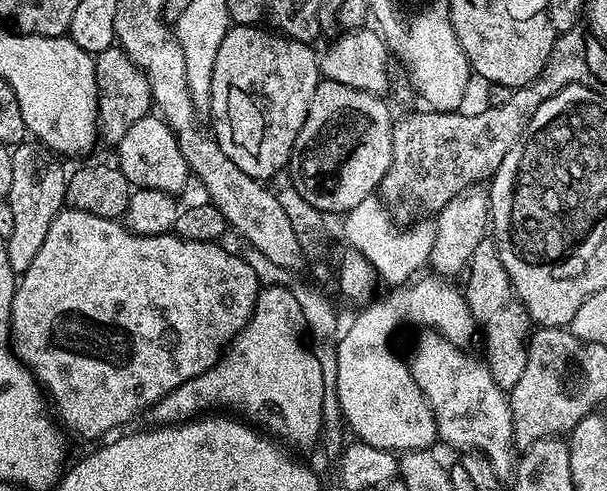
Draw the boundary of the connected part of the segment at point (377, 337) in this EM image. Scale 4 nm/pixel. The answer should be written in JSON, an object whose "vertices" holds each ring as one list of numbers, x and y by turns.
{"vertices":[[431,277,432,279,420,279,401,285,389,290,389,295,373,298,370,307,366,308,348,328,339,336,340,343,335,344,336,360,338,361,338,381,334,398,340,406,340,411,344,414,344,419,348,422,348,427,353,431,355,438,366,445,374,445,378,449,386,449,403,453,406,451,418,451,425,446,424,435,432,435,434,431,434,420,432,411,424,402,422,389,412,376,411,366,402,356,396,352,396,347,392,344,392,338,396,335,396,330,403,323,424,323,425,328,437,331,441,337,455,345,455,347,467,348,468,338,472,334,477,334,478,324,472,315,470,305,466,301,463,290,456,287,455,282,444,277]]}

